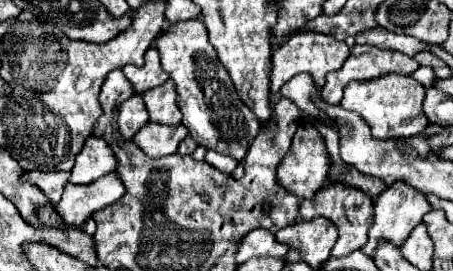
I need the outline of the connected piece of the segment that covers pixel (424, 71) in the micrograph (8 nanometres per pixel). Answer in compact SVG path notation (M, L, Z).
M420 67L418 71L414 71L412 77L414 77L418 83L422 83L424 87L430 87L432 81L434 81L434 71L432 71L430 67Z

